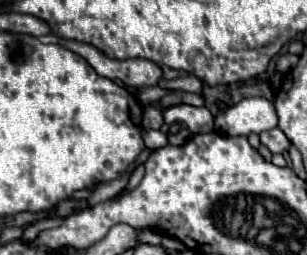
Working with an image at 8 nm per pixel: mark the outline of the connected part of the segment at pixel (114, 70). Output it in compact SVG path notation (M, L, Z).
M59 40L61 46L65 46L67 50L83 56L97 74L101 74L103 78L109 80L121 80L125 86L155 86L157 80L163 76L161 68L155 66L149 60L143 58L129 58L129 60L115 60L105 56L103 52L99 54L99 50L95 46L89 46L85 42L75 42L75 40Z

